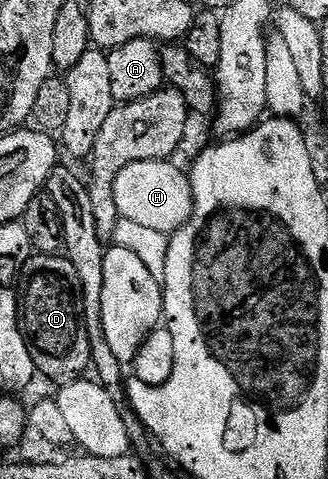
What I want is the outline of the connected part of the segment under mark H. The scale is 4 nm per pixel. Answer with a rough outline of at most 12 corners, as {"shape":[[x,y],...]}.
{"shape":[[131,163],[113,186],[131,220],[171,235],[192,218],[189,173]]}

